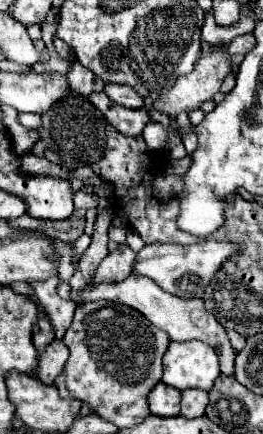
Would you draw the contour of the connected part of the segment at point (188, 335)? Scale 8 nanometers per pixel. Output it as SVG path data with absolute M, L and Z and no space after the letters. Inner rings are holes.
M131 273L127 279L123 281L101 281L101 283L93 283L93 275L89 277L87 285L81 289L81 301L115 301L115 303L123 303L129 305L137 311L141 311L157 329L163 329L169 333L171 341L191 341L191 339L199 339L207 345L211 345L219 357L220 371L222 374L234 375L234 360L236 352L231 347L229 337L225 333L225 329L217 323L217 319L205 309L201 299L179 299L175 295L169 295L167 291L163 291L153 279Z

